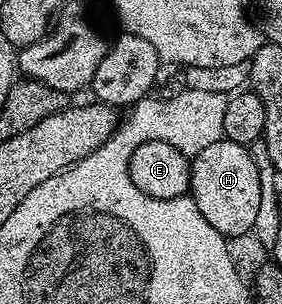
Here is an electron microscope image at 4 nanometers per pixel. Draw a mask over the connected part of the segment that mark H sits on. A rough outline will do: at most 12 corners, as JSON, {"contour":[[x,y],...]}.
{"contour":[[228,140],[192,155],[191,196],[226,239],[255,224],[259,168]]}

